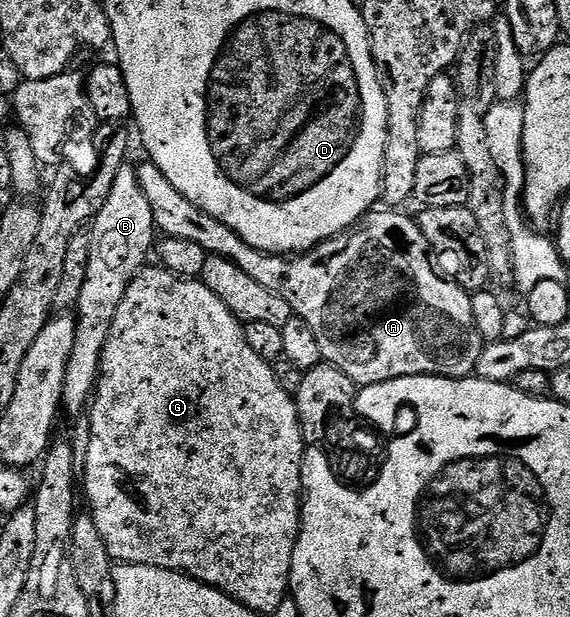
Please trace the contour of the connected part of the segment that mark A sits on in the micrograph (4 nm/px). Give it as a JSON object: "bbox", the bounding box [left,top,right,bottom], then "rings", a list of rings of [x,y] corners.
{"bbox":[136,161,486,388],"rings":[[[148,161],[138,162],[136,168],[139,185],[147,196],[147,205],[151,205],[153,226],[162,236],[191,241],[195,245],[203,245],[203,249],[210,255],[227,257],[235,265],[239,265],[239,269],[243,269],[243,273],[247,273],[249,277],[259,281],[259,285],[271,289],[271,293],[279,293],[279,297],[283,297],[283,301],[287,301],[287,305],[291,305],[294,316],[307,321],[307,325],[311,325],[311,329],[315,332],[315,338],[319,340],[322,360],[343,369],[343,373],[347,373],[347,377],[351,377],[351,381],[356,383],[358,388],[370,387],[376,383],[391,381],[399,377],[415,377],[416,375],[438,375],[444,379],[467,379],[476,372],[481,354],[485,352],[486,342],[485,338],[479,333],[479,325],[475,325],[475,312],[471,309],[472,294],[464,291],[458,283],[453,283],[445,278],[437,270],[434,260],[431,258],[427,237],[421,232],[420,222],[414,216],[412,219],[409,215],[400,215],[402,212],[397,209],[384,209],[385,211],[374,209],[348,233],[332,235],[331,238],[324,239],[320,245],[311,248],[310,251],[298,253],[292,257],[272,255],[247,245],[247,241],[243,241],[239,237],[239,233],[235,233],[235,229],[231,229],[226,223],[215,217],[211,217],[207,212],[201,211],[199,205],[187,201],[187,197],[183,197],[183,193],[179,193],[179,189],[175,189],[175,185],[171,185],[171,181],[167,181],[167,177],[163,177],[163,173],[153,163]]]}

